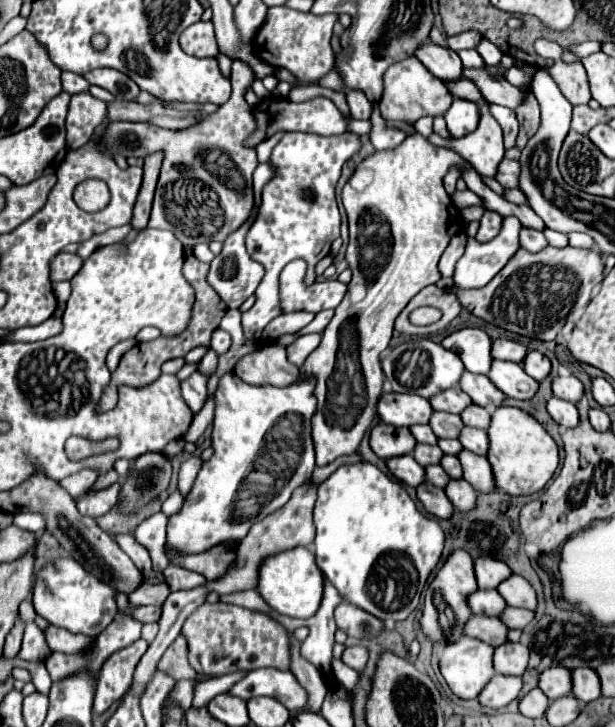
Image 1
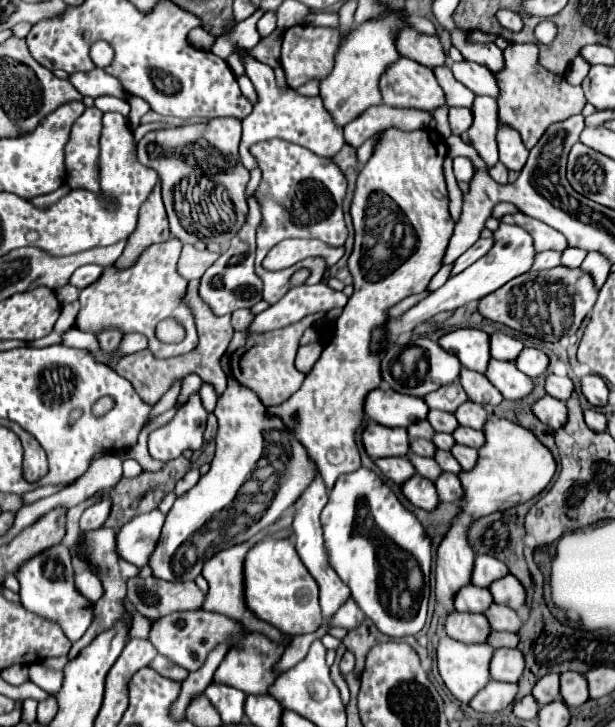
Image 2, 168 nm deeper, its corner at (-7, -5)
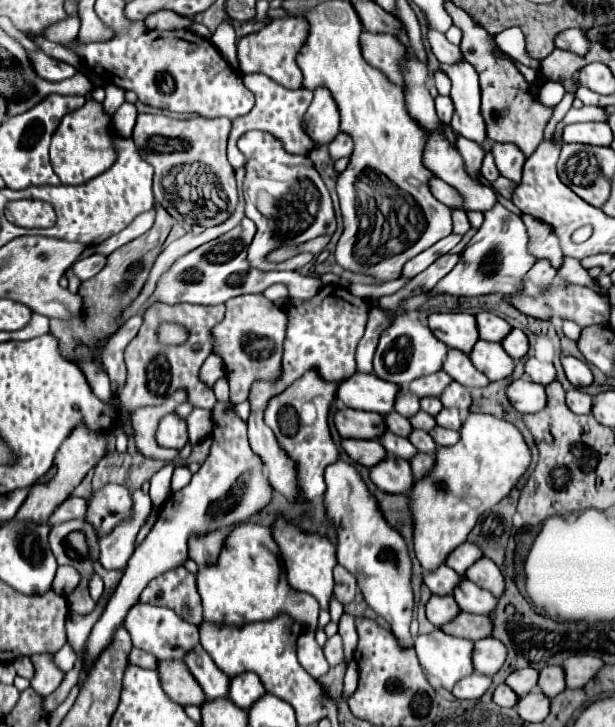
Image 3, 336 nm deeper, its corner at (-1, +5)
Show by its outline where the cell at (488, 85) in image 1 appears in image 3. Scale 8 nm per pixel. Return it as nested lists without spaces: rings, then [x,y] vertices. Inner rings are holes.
[[[428,24],[428,42],[430,42],[430,48],[432,48],[432,52],[440,64],[454,64],[454,62],[462,60],[460,48],[450,44],[446,40],[446,36],[438,30],[434,30],[430,24]]]

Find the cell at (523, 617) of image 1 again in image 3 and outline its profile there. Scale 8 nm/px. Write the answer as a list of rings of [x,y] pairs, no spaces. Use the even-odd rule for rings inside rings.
[[[462,578],[458,582],[458,588],[454,588],[452,596],[454,596],[454,600],[462,612],[488,614],[496,608],[496,598],[466,578]]]

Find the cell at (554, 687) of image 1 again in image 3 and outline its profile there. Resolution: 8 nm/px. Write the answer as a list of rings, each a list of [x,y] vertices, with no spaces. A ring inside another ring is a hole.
[[[522,668],[522,670],[514,670],[506,680],[504,680],[518,696],[524,696],[532,690],[536,690],[536,682],[538,682],[538,672],[534,668]]]

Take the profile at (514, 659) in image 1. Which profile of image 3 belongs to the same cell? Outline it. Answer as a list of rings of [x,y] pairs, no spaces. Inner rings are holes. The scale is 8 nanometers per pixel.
[[[482,638],[474,642],[474,672],[494,676],[506,660],[506,646],[496,638]]]

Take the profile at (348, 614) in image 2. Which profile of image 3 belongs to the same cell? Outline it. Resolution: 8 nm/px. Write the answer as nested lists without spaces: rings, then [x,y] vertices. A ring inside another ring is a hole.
[[[336,566],[334,568],[334,594],[342,604],[348,604],[356,596],[356,580],[354,574],[346,572],[346,568]]]

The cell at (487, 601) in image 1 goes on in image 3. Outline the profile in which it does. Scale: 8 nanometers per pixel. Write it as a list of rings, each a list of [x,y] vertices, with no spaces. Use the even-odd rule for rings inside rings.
[[[442,564],[434,572],[426,572],[422,580],[430,588],[432,594],[444,596],[444,594],[452,594],[452,590],[458,586],[458,580],[462,580],[462,576],[456,574],[452,568]]]

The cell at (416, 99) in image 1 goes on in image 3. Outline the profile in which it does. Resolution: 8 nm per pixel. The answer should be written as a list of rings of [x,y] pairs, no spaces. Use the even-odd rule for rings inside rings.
[[[362,30],[360,36],[362,56],[368,64],[382,70],[394,84],[402,86],[402,68],[400,60],[404,58],[404,46],[392,34],[374,34]]]

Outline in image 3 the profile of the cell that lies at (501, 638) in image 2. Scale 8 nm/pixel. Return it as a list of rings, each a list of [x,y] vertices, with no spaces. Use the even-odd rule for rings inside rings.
[[[460,612],[454,620],[450,620],[450,624],[444,624],[440,630],[450,634],[450,636],[468,638],[468,640],[476,642],[480,638],[488,638],[490,636],[492,622],[486,616],[480,616],[480,614]]]

